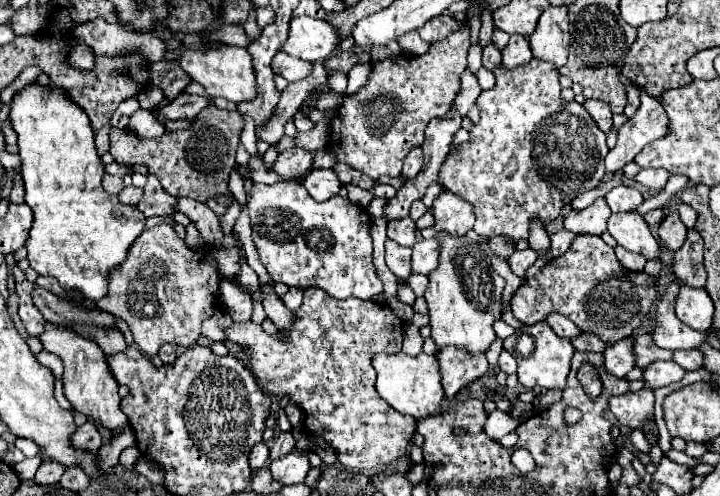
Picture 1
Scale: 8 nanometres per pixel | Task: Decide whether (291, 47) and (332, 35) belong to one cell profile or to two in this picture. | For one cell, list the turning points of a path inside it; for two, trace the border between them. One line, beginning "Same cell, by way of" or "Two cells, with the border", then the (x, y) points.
Same cell, by way of (311, 39)

